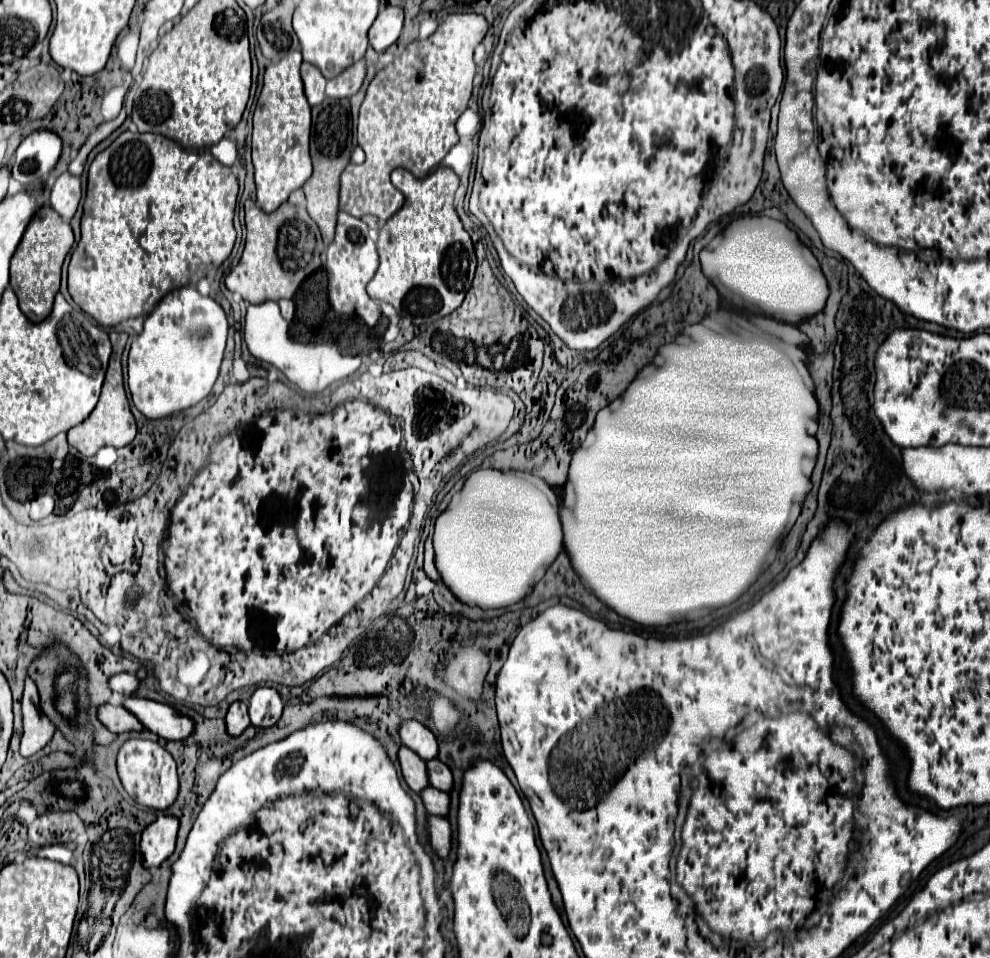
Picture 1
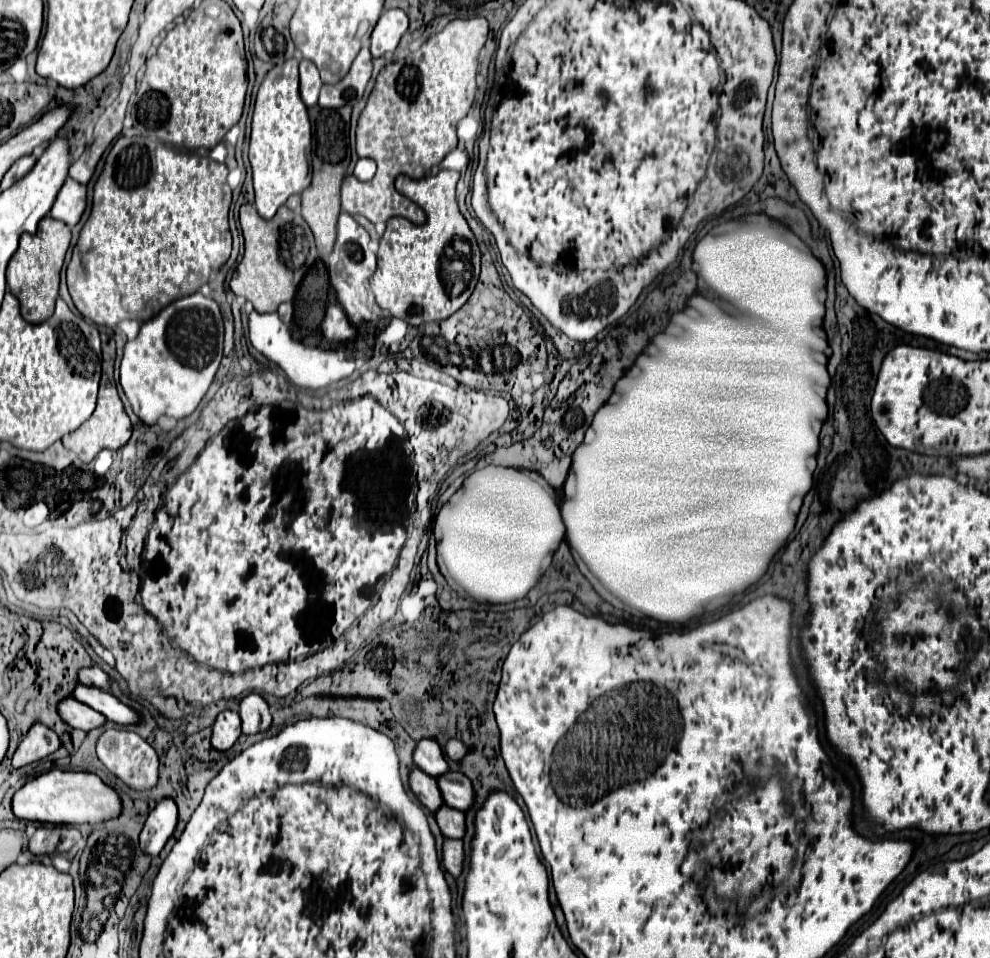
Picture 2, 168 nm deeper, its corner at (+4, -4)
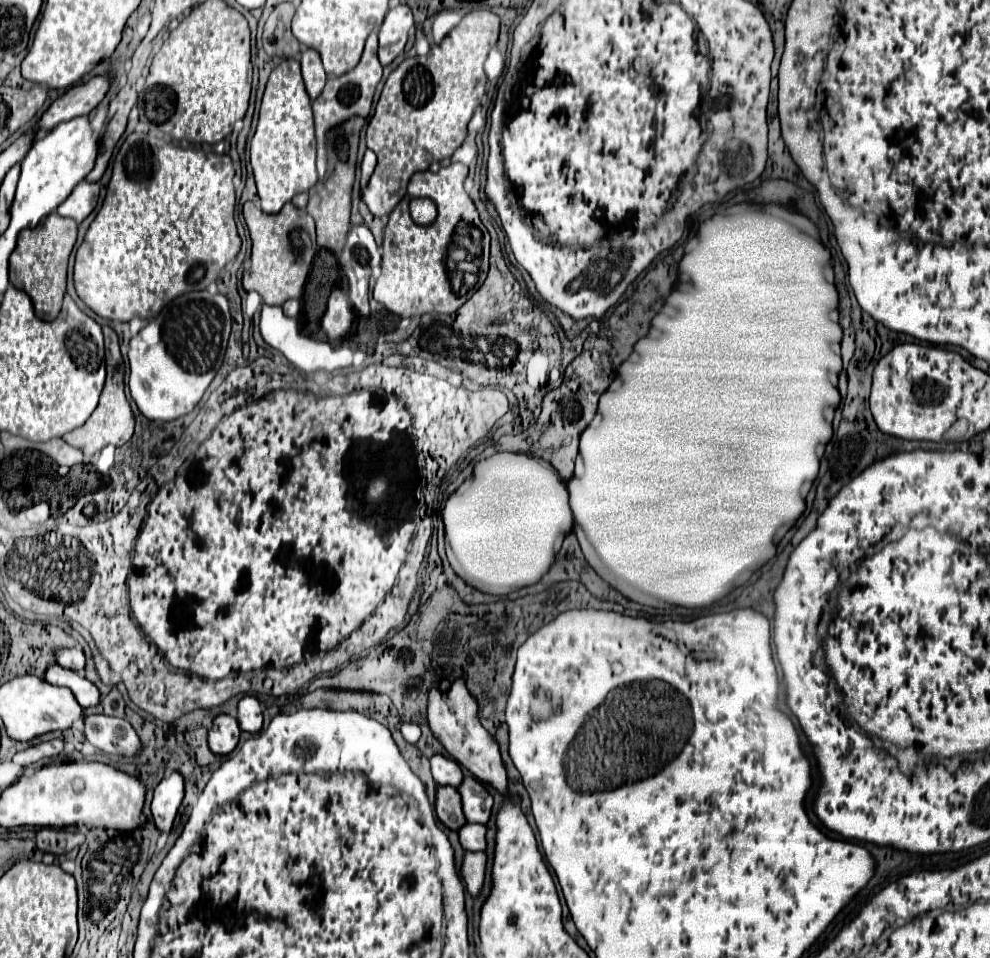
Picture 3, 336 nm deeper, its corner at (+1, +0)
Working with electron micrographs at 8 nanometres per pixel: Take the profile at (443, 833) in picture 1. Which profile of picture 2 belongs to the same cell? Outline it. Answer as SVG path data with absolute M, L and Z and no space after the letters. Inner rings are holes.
M444 839L444 845L442 845L442 863L444 863L444 869L458 877L460 871L462 871L462 861L464 861L464 847L462 847L462 841L460 839Z

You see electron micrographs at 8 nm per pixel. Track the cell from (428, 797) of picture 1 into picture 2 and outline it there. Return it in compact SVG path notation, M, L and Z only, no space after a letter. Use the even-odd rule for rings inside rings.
M442 805L436 813L436 823L442 831L444 837L454 837L454 839L462 839L464 835L464 813L458 809L452 809L448 805Z

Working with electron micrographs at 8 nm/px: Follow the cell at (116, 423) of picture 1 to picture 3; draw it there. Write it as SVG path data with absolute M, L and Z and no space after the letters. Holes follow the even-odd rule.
M103 327L105 333L105 363L107 363L107 381L105 381L105 389L102 390L99 398L99 407L93 411L91 419L87 419L87 423L83 427L77 427L75 431L69 431L67 435L63 435L63 441L67 441L71 447L81 449L85 455L93 455L97 451L101 451L105 445L113 443L117 447L125 445L131 435L133 435L133 411L131 405L125 397L123 391L123 377L125 377L125 369L123 369L123 357L119 353L119 339L117 333L111 327Z

